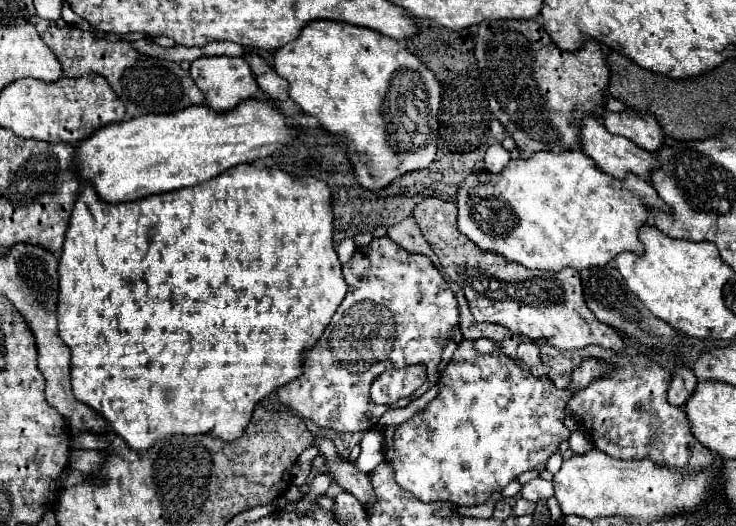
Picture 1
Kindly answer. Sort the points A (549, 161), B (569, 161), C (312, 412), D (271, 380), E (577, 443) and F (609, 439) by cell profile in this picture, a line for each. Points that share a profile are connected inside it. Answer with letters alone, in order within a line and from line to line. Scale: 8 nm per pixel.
A B
C
D
E
F

